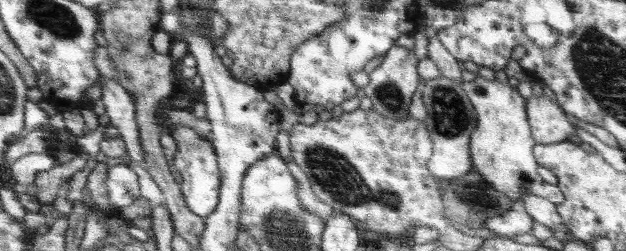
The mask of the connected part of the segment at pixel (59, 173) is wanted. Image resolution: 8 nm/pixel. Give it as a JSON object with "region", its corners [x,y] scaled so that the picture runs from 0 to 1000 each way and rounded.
{"region":[[[128,618],[120,633],[94,653],[80,681],[64,681],[58,693],[56,737],[61,761],[54,781],[69,825],[83,825],[89,773],[99,725],[113,709],[123,681],[131,677],[139,653],[139,633]]]}

